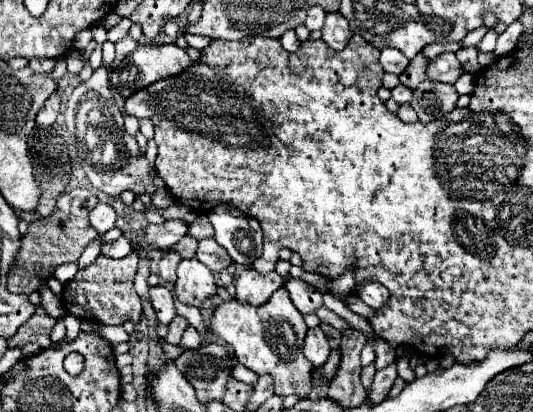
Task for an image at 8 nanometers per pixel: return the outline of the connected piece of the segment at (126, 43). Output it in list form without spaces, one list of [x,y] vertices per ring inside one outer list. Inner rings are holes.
[[[124,36],[122,40],[118,40],[116,42],[116,60],[114,60],[114,64],[118,64],[120,60],[124,60],[124,56],[130,54],[136,46],[138,46],[138,42],[134,38],[130,38],[130,36]]]

